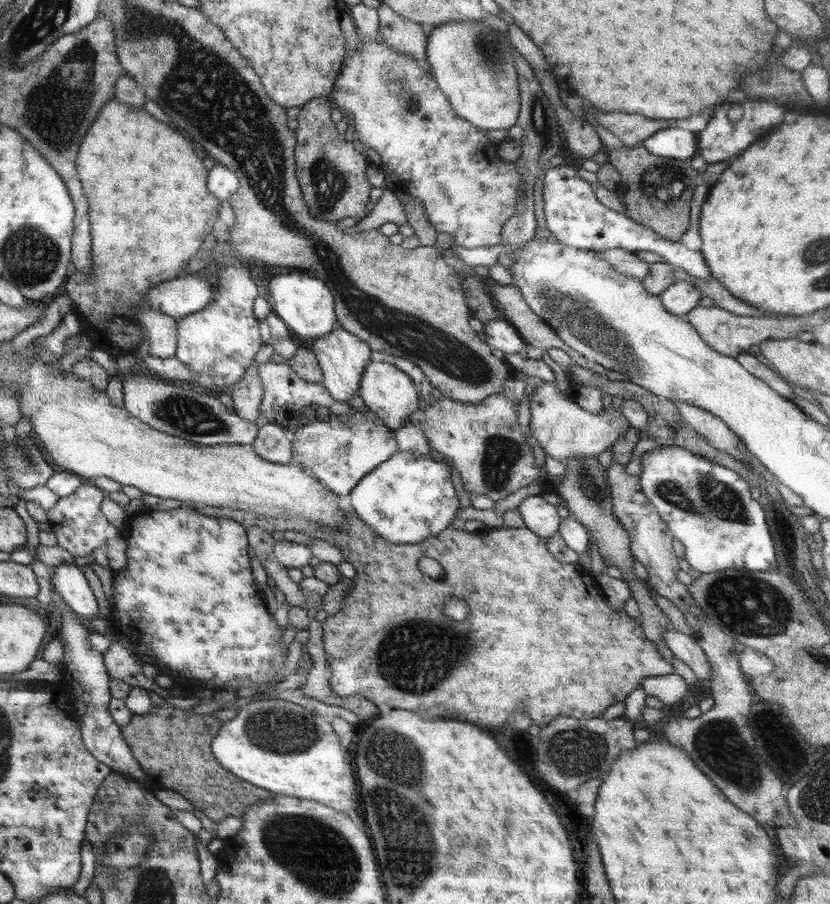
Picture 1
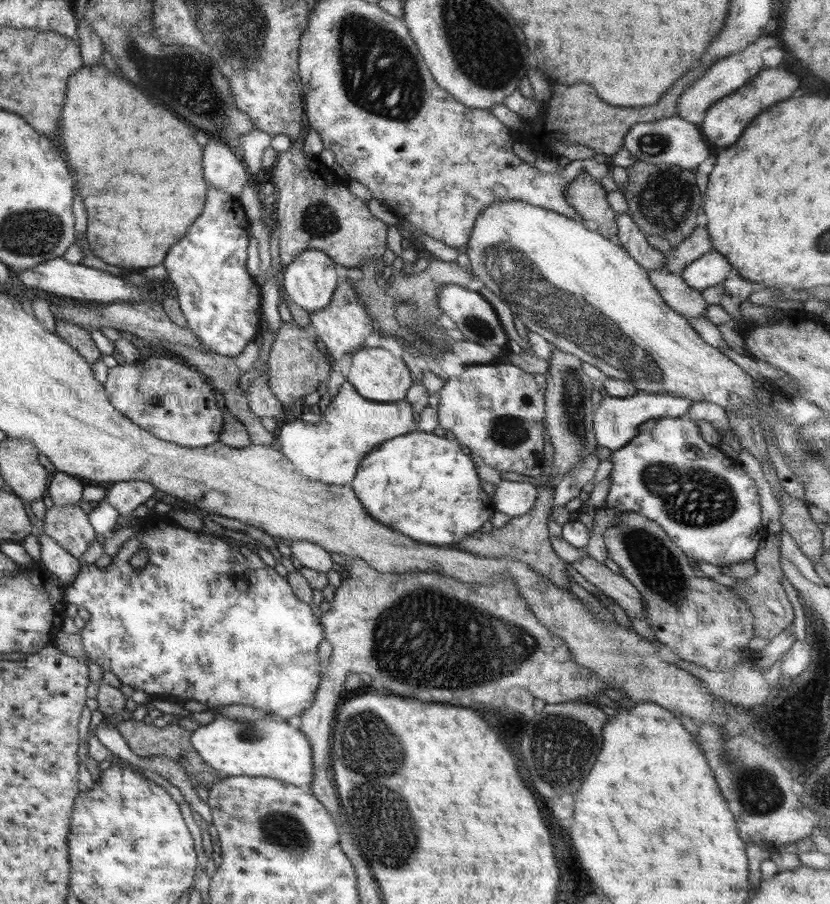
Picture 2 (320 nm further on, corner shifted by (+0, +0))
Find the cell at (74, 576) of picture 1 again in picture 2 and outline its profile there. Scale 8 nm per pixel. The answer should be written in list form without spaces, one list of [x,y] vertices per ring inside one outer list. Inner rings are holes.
[[[42,531],[36,534],[41,546],[39,567],[46,575],[51,574],[64,586],[74,584],[82,568],[81,560],[72,556],[72,553],[69,553],[59,541],[54,540],[48,534]]]

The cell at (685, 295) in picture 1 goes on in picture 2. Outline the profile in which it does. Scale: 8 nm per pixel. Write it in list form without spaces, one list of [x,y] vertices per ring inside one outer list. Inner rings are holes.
[[[713,248],[685,266],[681,277],[688,286],[700,292],[703,292],[705,288],[713,291],[717,284],[725,280],[732,268],[728,259]]]

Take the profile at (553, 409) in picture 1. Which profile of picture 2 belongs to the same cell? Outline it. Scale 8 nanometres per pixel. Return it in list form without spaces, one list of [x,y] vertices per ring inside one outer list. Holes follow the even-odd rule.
[[[637,391],[634,396],[626,398],[608,395],[602,399],[598,408],[593,409],[593,429],[596,442],[600,446],[606,446],[611,451],[624,448],[636,436],[638,429],[644,423],[652,419],[678,418],[688,415],[692,403],[691,400],[666,393],[650,394]]]

